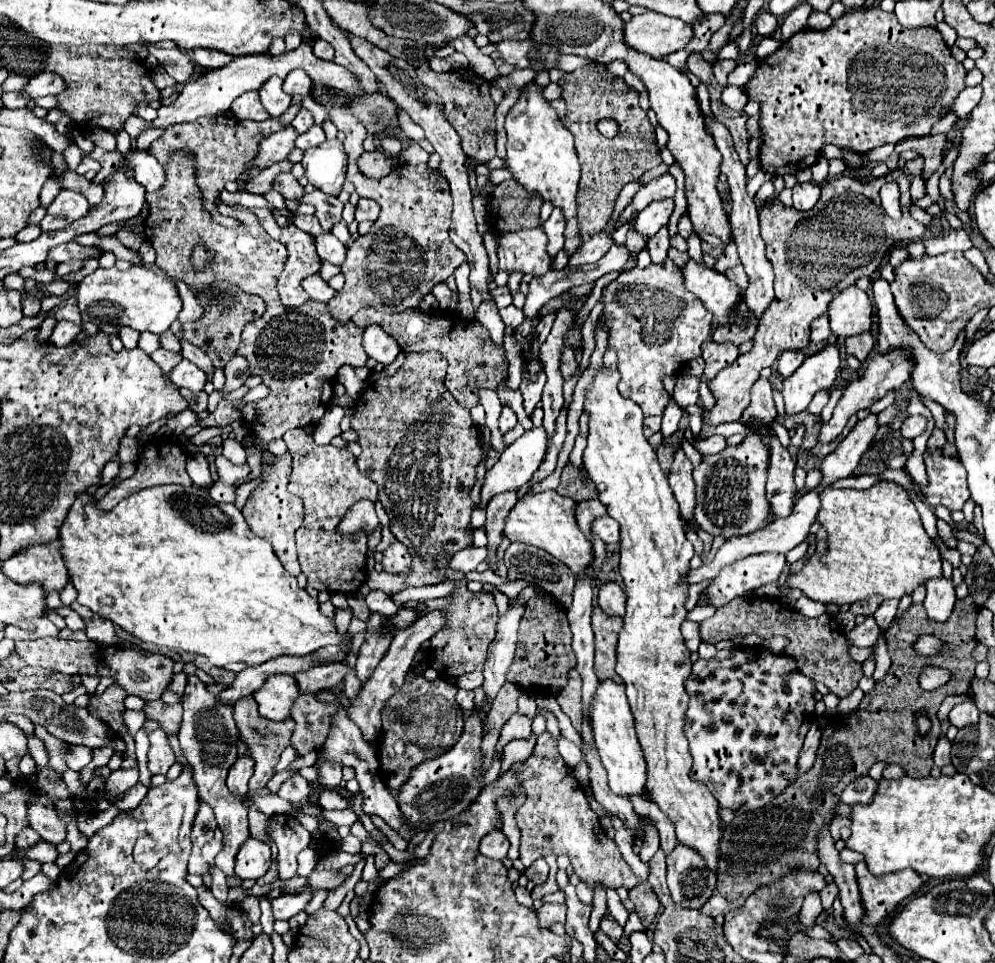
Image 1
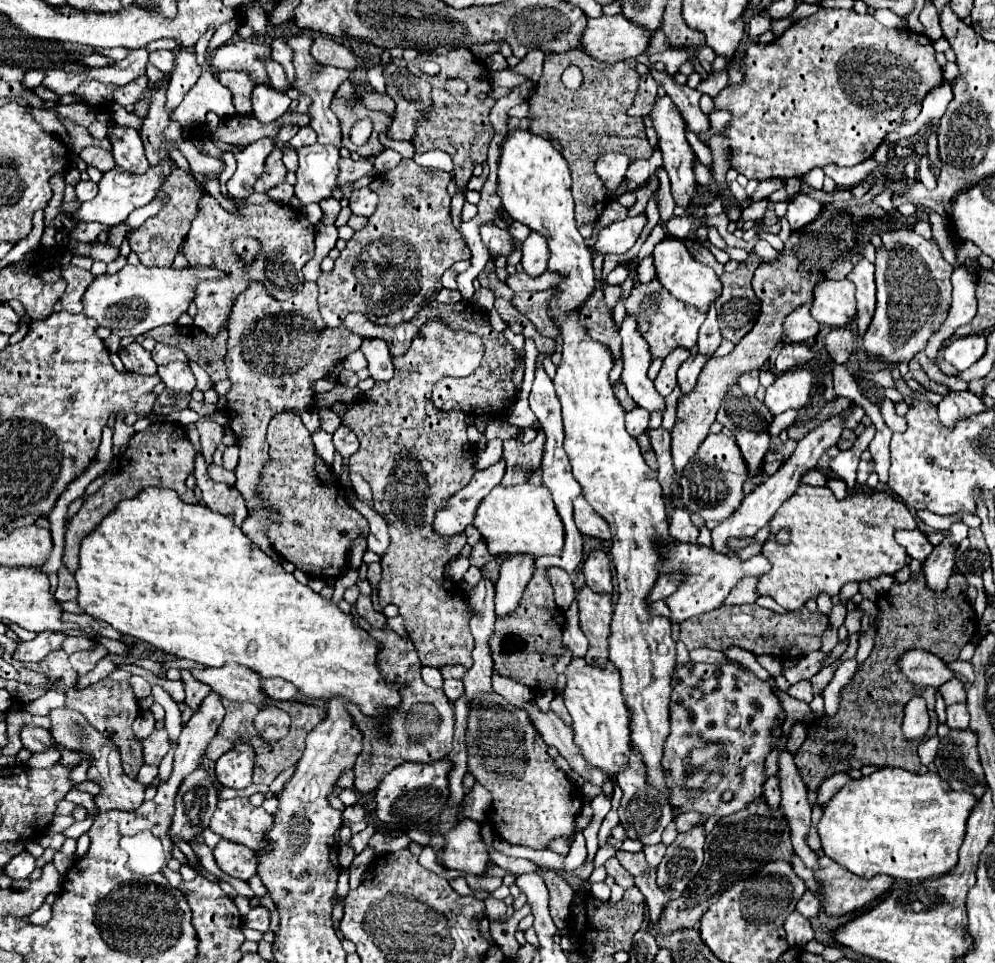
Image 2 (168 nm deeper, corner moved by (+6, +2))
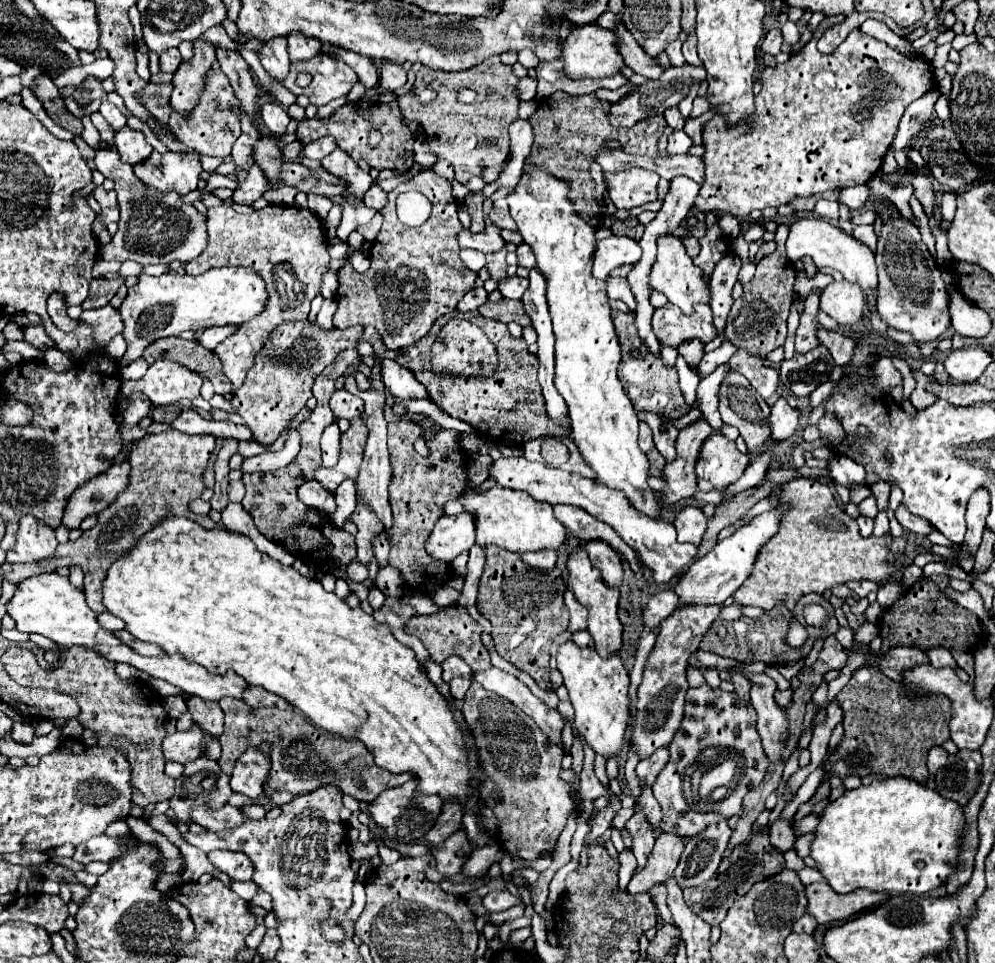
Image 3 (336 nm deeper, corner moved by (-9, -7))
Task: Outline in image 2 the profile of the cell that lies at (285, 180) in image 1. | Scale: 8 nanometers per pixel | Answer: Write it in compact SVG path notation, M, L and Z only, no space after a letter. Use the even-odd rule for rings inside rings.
M273 150L273 154L269 154L267 162L265 162L265 170L261 174L261 178L255 182L255 192L267 192L271 188L275 188L277 184L285 182L285 174L287 168L281 162L281 150Z

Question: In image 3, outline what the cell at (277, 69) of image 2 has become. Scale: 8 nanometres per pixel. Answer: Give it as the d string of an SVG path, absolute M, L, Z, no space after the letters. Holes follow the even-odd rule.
M274 37L274 39L264 41L260 51L256 51L256 55L268 75L272 75L278 81L286 79L288 69L290 69L290 59L288 59L284 37Z

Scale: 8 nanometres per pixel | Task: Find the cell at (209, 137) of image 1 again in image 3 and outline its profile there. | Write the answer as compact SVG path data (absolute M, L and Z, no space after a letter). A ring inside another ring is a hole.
M364 99L350 101L344 107L336 109L326 119L304 119L298 125L298 135L300 135L300 141L302 143L308 143L312 139L318 139L320 135L332 135L338 141L338 147L342 151L346 151L354 161L366 159L368 165L374 167L374 169L378 169L378 171L390 169L390 171L406 173L414 165L414 161L412 161L414 135L402 123L402 113L398 109L396 99L392 103L368 103ZM372 129L378 129L382 133L382 141L376 147L372 147L368 143L368 133Z

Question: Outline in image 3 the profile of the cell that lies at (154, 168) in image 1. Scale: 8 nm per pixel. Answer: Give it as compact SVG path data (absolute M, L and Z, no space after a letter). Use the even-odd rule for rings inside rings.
M128 125L116 131L114 143L116 143L116 151L120 153L120 159L130 165L140 163L140 159L146 159L152 153L152 147L146 143L144 133L134 131Z

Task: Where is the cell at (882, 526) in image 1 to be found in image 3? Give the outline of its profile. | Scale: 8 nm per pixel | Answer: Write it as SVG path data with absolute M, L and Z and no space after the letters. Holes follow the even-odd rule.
M804 477L792 479L780 485L778 503L790 505L790 509L782 515L778 533L762 545L750 577L732 595L736 603L770 609L782 599L788 609L794 609L796 601L806 593L824 593L852 579L884 583L900 571L904 557L894 559L890 553L892 535L860 537L856 521L838 507L826 483Z

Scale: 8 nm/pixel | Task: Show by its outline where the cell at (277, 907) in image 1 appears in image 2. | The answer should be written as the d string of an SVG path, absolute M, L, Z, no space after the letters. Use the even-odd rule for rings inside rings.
M265 906L251 908L251 912L245 918L245 926L253 928L253 930L259 930L259 932L267 932L269 922L271 922L271 910L267 910Z

